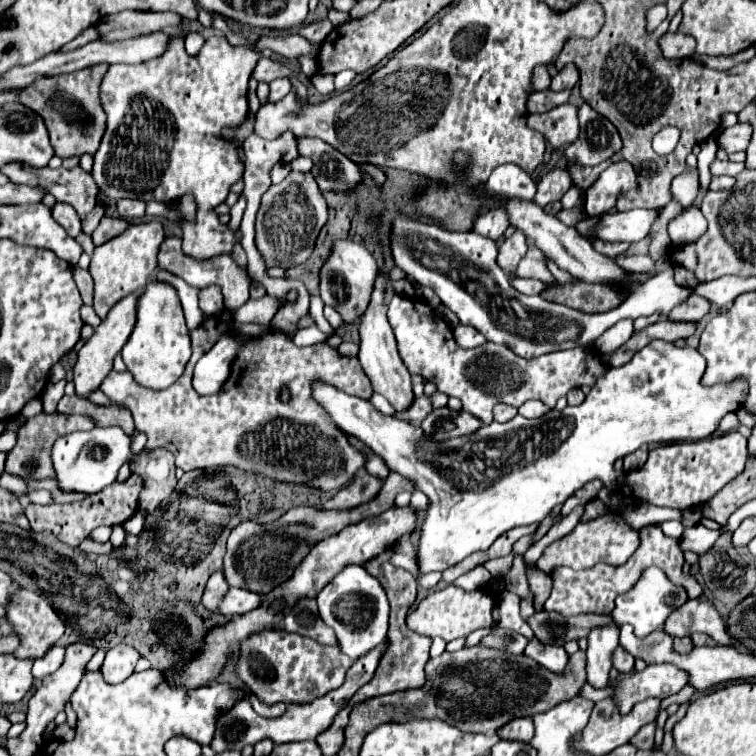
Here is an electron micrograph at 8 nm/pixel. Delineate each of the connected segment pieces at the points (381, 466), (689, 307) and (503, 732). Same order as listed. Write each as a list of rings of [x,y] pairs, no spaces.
[[[346,433],[346,437],[348,437],[348,441],[350,441],[358,451],[362,451],[362,453],[366,455],[366,471],[372,473],[372,475],[376,475],[376,477],[380,477],[380,479],[386,479],[388,473],[390,473],[390,469],[386,469],[386,463],[384,463],[376,453],[372,453],[370,447],[366,447],[362,441],[354,439],[354,437],[348,435],[348,433]]]
[[[694,295],[688,297],[682,305],[676,305],[668,317],[672,321],[700,321],[708,311],[710,311],[710,301],[700,295]]]
[[[520,717],[520,719],[514,719],[506,725],[502,725],[498,729],[498,737],[500,739],[512,739],[512,741],[530,741],[534,737],[534,725],[530,719],[526,717]]]

